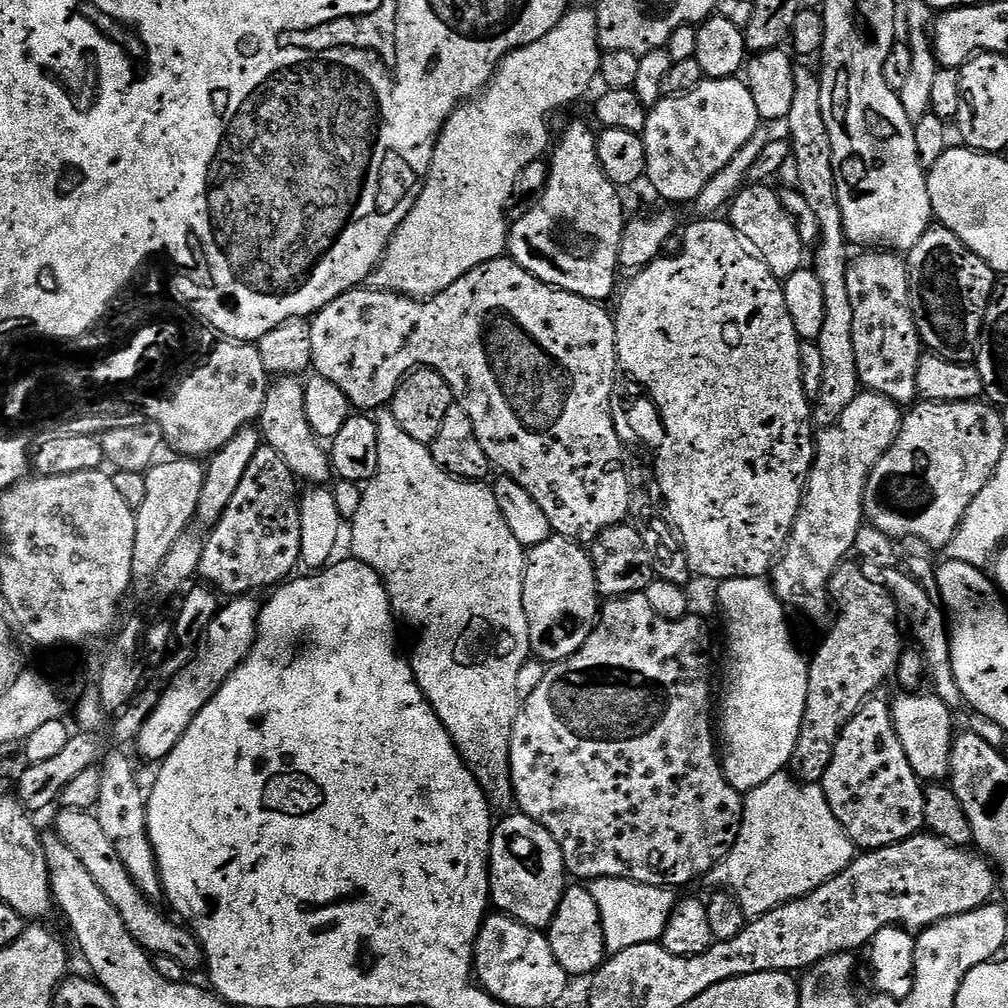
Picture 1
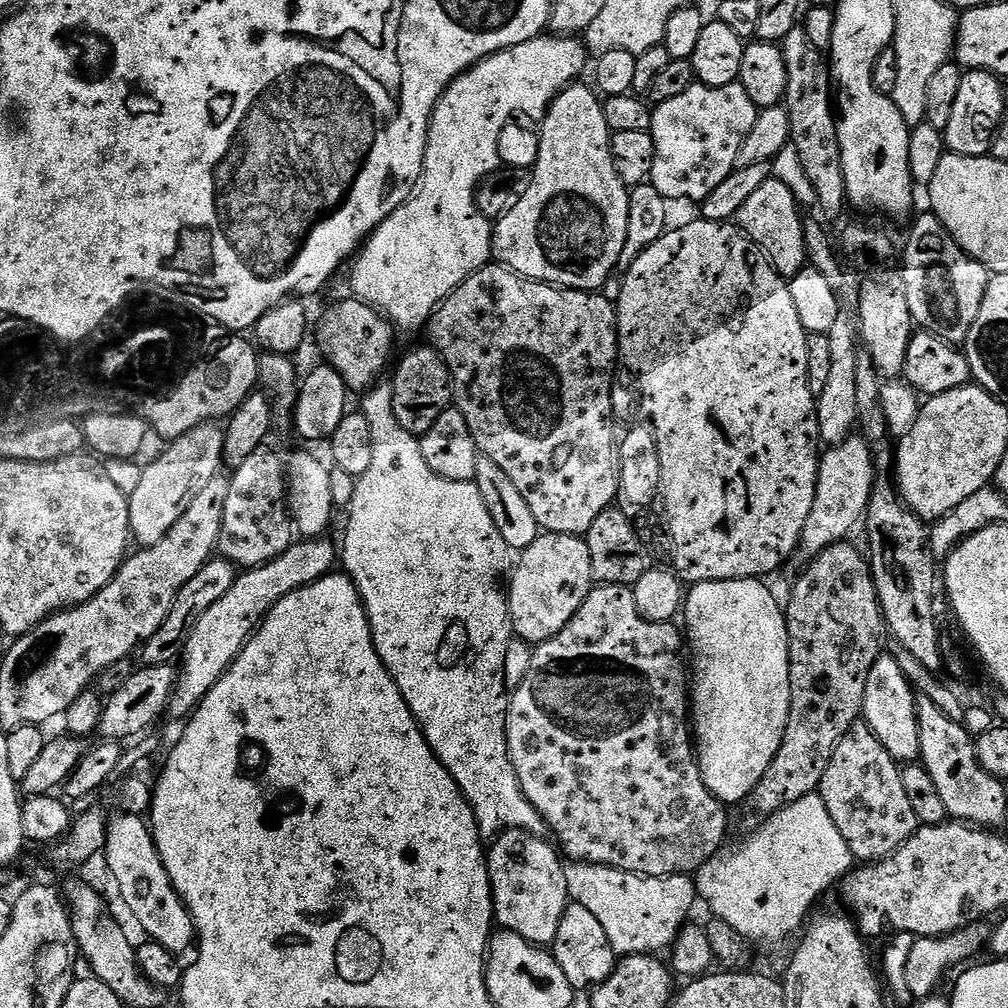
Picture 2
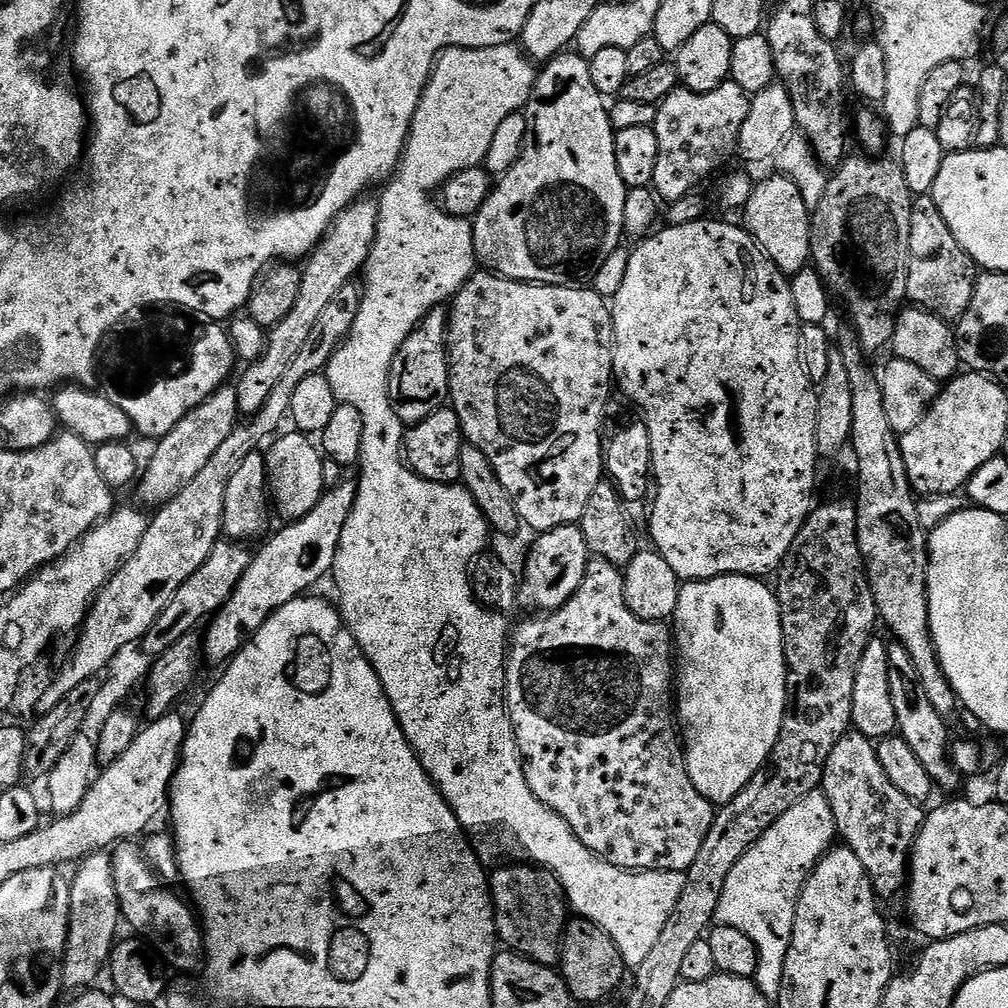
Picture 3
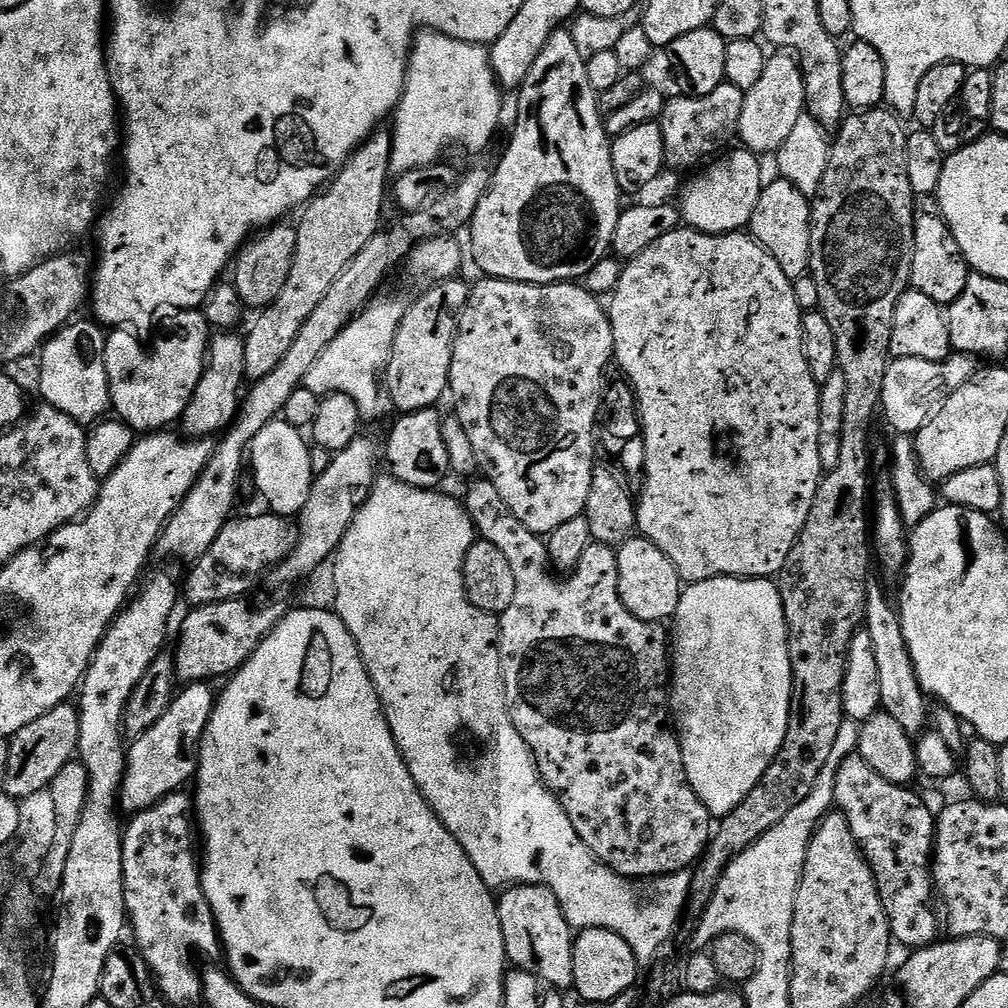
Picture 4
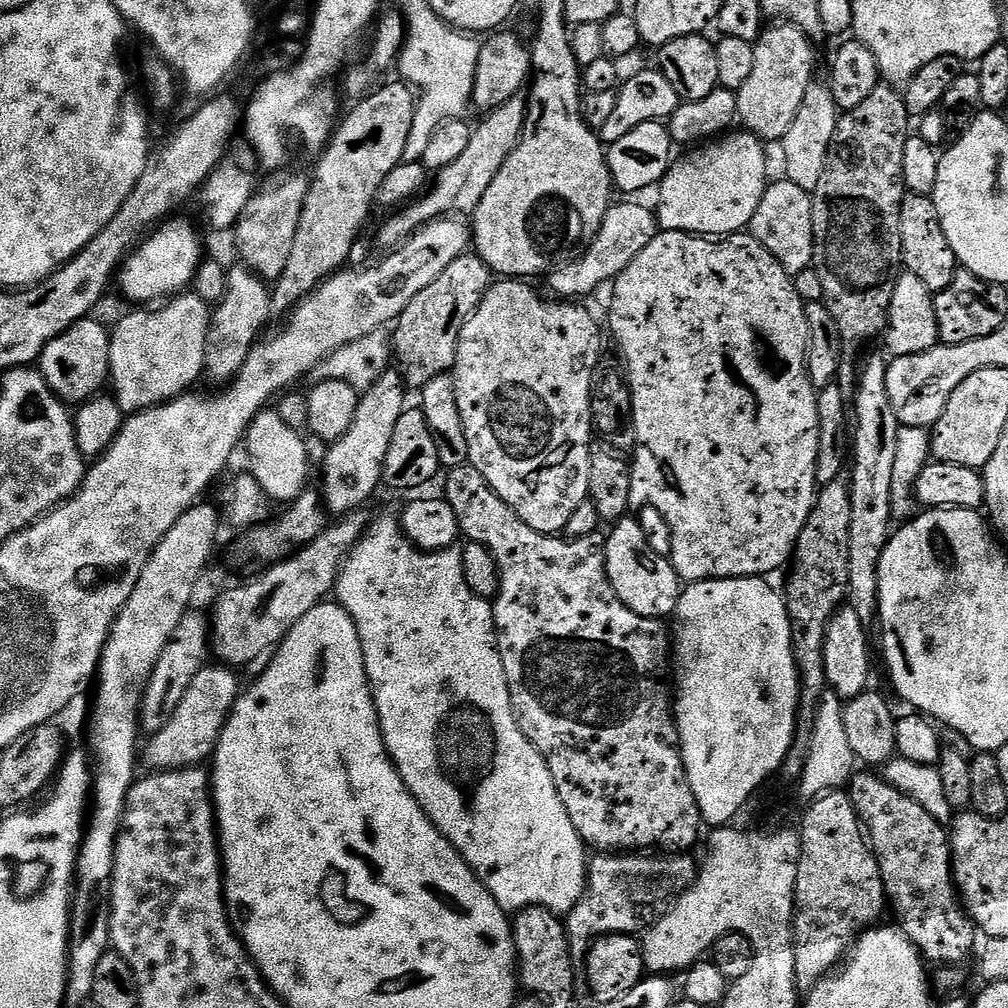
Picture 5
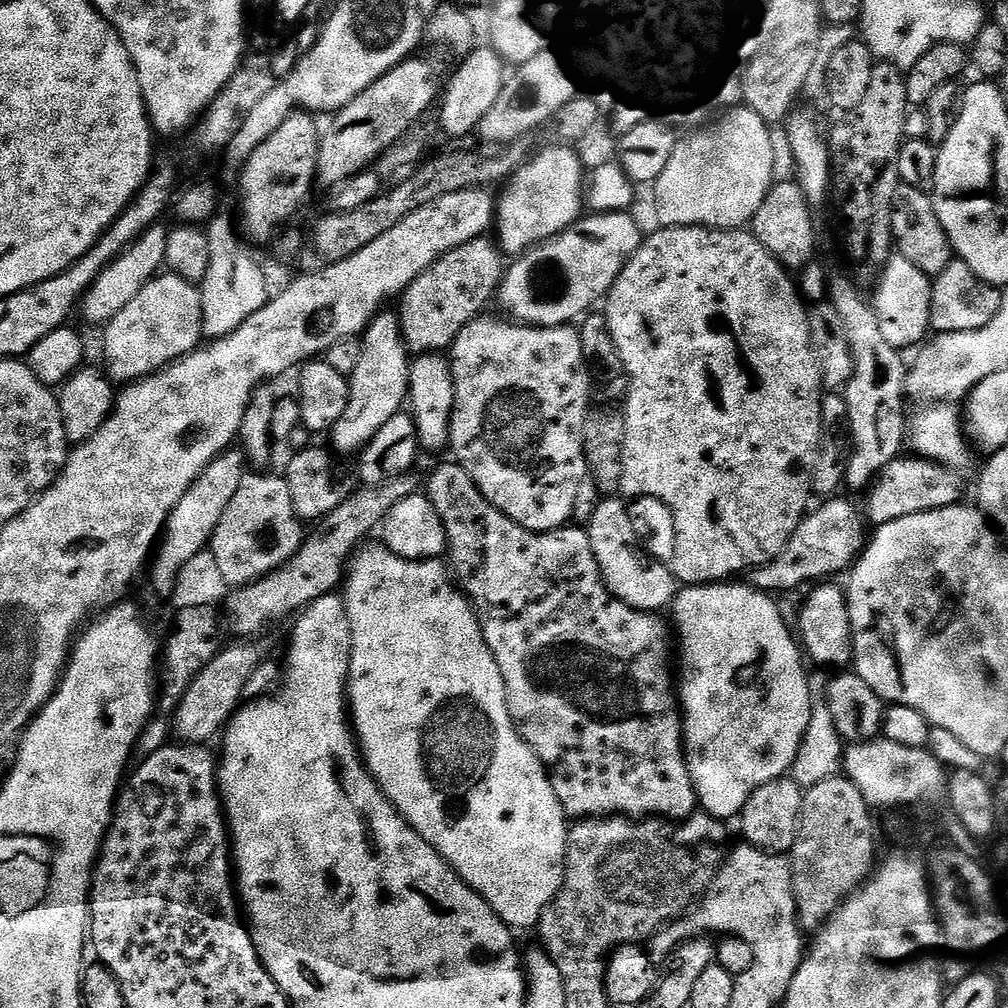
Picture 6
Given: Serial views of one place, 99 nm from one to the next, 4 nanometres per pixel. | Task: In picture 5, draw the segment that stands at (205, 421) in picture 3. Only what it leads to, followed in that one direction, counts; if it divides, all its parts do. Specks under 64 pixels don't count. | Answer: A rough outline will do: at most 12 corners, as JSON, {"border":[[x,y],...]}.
{"border":[[227,269],[204,376],[227,385],[272,316],[269,285]]}

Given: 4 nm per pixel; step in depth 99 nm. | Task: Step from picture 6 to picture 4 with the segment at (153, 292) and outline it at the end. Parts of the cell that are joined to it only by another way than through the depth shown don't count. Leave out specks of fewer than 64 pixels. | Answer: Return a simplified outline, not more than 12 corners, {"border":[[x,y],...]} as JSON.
{"border":[[184,310],[153,352],[128,330],[104,342],[115,415],[171,429],[204,374],[210,325]]}

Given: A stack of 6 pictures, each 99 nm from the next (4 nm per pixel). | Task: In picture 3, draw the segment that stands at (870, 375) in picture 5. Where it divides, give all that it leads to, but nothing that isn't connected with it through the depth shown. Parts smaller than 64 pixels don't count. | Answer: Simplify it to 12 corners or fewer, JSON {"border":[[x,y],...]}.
{"border":[[888,644],[898,735],[933,785],[956,788],[949,725],[906,646]]}

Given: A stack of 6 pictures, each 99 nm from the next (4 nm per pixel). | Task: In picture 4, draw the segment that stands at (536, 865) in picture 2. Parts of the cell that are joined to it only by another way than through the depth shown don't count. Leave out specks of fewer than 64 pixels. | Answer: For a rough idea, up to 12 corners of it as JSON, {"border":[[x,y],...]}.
{"border":[[540,884],[496,913],[513,969],[572,988],[574,929]]}

